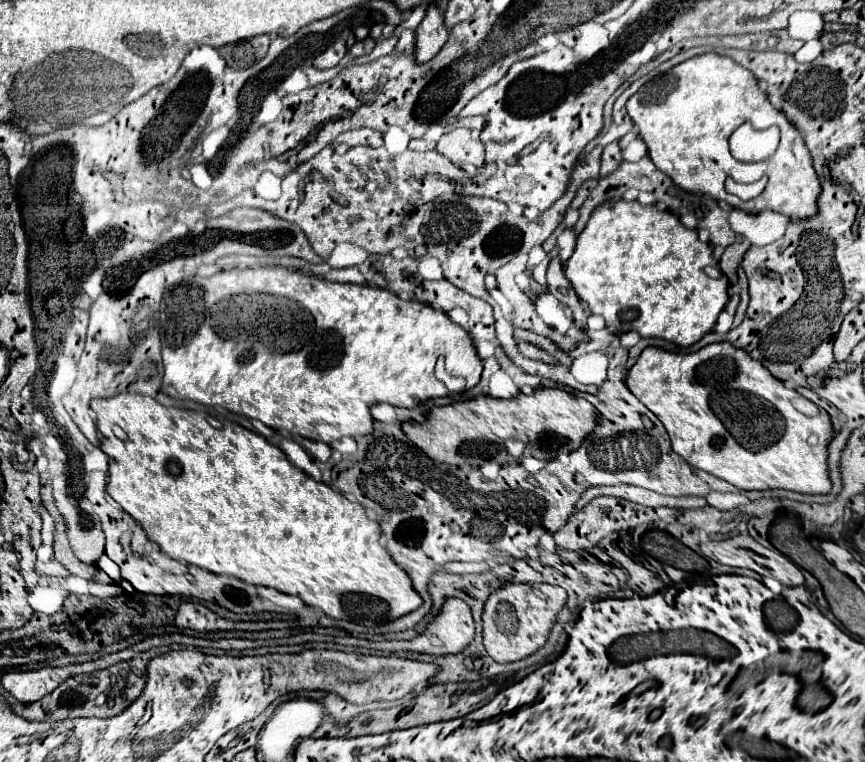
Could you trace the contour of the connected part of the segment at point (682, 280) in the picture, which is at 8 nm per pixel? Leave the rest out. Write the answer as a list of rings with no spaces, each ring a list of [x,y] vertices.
[[[603,202],[595,210],[567,262],[567,278],[591,314],[603,316],[615,334],[633,330],[643,338],[663,338],[679,346],[691,346],[711,332],[729,300],[729,280],[719,270],[711,244],[701,242],[697,232],[685,228],[675,214],[661,212],[655,206],[641,206],[639,202]]]

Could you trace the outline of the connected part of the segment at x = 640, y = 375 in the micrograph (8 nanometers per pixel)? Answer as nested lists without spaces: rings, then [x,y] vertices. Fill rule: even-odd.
[[[717,342],[717,344],[709,344],[705,348],[701,348],[699,352],[693,354],[673,354],[673,352],[665,352],[661,348],[645,348],[641,352],[641,356],[637,358],[637,362],[633,364],[633,368],[627,374],[627,388],[661,420],[661,424],[665,426],[671,444],[673,444],[673,452],[679,454],[687,464],[691,464],[697,470],[709,472],[713,476],[719,476],[727,482],[731,482],[733,486],[737,486],[739,490],[771,490],[771,488],[783,488],[783,490],[793,490],[793,492],[801,492],[801,494],[829,494],[831,492],[831,480],[829,480],[829,466],[827,466],[827,458],[829,458],[829,444],[835,436],[833,430],[833,422],[831,416],[821,408],[817,416],[805,416],[801,414],[795,406],[793,400],[799,398],[799,394],[795,390],[785,388],[783,382],[779,382],[777,378],[771,376],[771,372],[757,360],[753,360],[745,350],[735,348],[729,342]],[[815,434],[817,436],[817,444],[809,444],[809,436]]]

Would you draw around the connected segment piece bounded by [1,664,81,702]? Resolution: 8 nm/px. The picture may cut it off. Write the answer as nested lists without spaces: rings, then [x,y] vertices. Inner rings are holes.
[[[81,664],[63,668],[41,668],[27,672],[5,672],[1,676],[3,688],[19,702],[35,702],[51,694],[69,676],[81,674]]]

